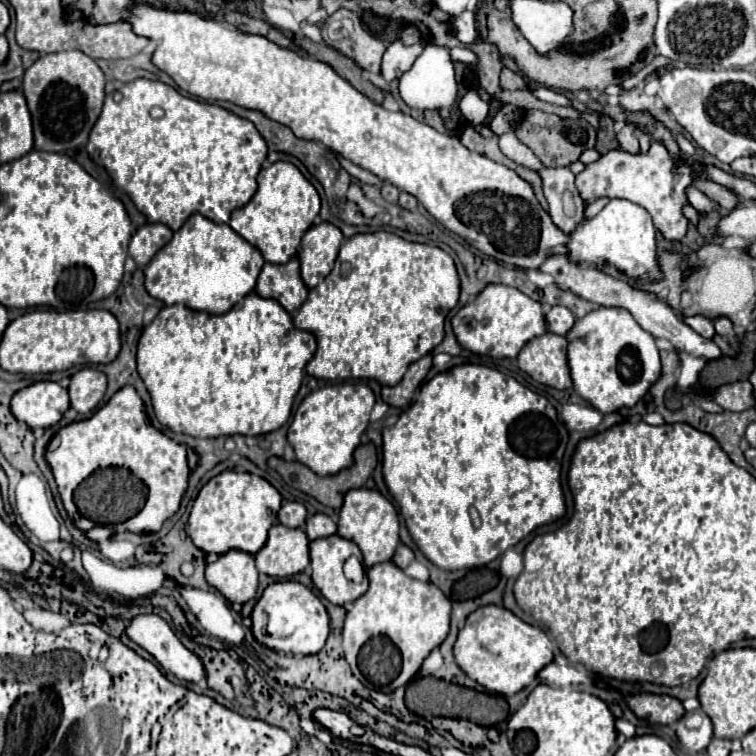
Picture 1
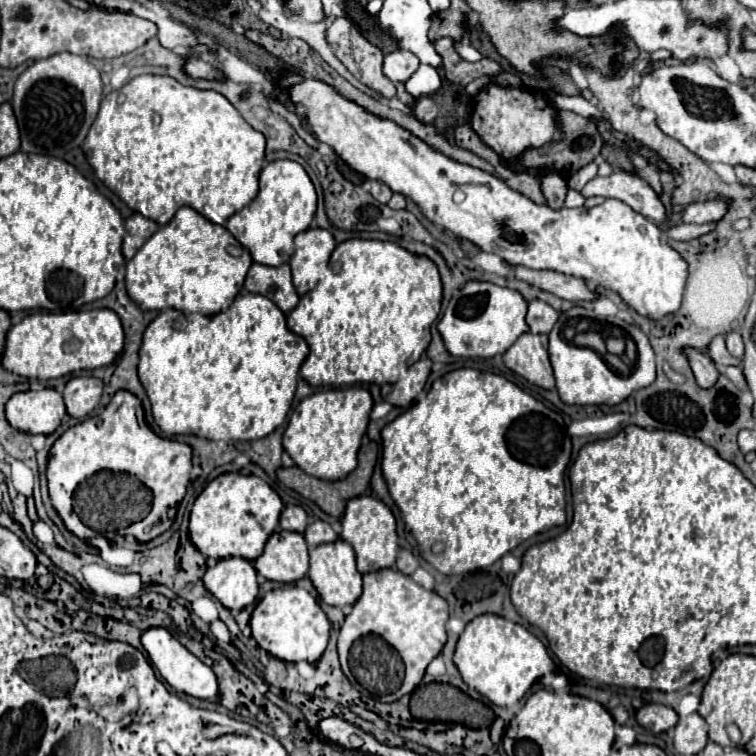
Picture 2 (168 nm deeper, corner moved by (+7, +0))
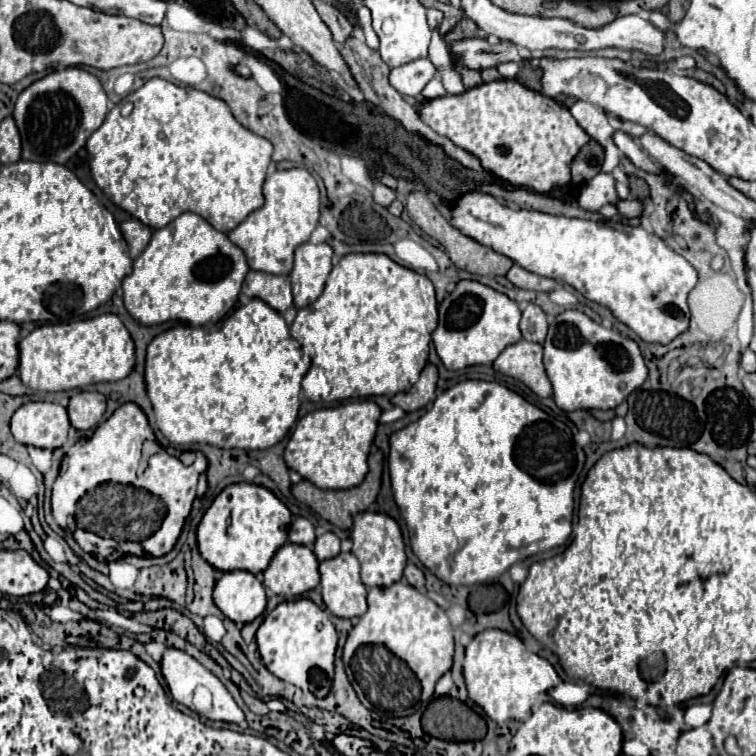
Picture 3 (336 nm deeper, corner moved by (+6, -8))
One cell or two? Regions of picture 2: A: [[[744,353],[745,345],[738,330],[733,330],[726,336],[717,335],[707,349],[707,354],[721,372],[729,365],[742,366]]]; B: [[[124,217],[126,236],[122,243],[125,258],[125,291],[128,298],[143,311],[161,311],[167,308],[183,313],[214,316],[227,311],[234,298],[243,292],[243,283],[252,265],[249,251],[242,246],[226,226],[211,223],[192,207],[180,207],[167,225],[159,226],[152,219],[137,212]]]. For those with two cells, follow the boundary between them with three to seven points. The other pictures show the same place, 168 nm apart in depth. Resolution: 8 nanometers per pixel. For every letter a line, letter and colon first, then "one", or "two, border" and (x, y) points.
A: two, border (725, 336), (724, 344), (726, 349), (734, 356), (741, 358)
B: two, border (159, 226), (141, 245), (125, 262)

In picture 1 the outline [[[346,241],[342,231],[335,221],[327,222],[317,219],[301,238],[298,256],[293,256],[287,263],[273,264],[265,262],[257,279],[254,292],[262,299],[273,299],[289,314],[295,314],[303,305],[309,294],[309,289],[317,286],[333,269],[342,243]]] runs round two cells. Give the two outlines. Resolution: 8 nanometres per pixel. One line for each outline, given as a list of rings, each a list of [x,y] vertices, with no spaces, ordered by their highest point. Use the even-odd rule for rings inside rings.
[[[317,219],[301,238],[298,261],[303,282],[308,289],[317,286],[333,269],[342,243],[346,241],[335,221]]]
[[[293,256],[282,264],[265,262],[254,292],[262,299],[276,300],[289,314],[295,314],[309,294],[301,277],[298,256]]]

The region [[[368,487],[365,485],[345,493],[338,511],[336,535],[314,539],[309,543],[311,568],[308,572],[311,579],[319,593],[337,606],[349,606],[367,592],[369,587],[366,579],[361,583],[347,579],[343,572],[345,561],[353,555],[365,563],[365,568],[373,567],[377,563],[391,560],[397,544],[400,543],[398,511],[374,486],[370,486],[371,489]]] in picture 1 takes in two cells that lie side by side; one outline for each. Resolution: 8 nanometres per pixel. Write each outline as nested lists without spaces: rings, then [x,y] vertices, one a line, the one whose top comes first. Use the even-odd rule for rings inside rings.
[[[365,485],[345,493],[343,504],[338,511],[339,522],[336,523],[336,535],[359,546],[365,568],[391,560],[397,544],[400,543],[398,511],[374,486],[370,486],[371,489],[368,487]]]
[[[331,535],[330,537],[314,539],[309,543],[310,562],[311,568],[309,568],[309,574],[315,587],[319,589],[319,593],[331,601],[331,603],[337,606],[349,606],[354,603],[363,593],[367,592],[369,587],[368,580],[363,580],[361,583],[354,583],[352,580],[347,579],[343,572],[343,564],[349,557],[356,556],[362,558],[361,550],[359,546],[349,541],[349,539],[343,539],[339,535]]]

